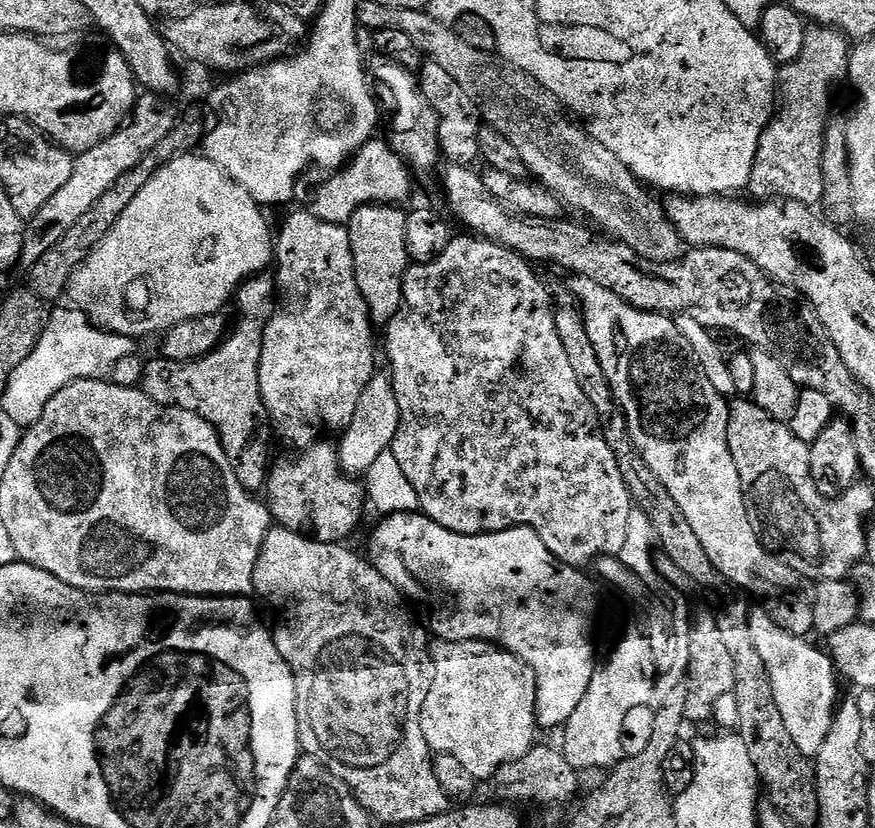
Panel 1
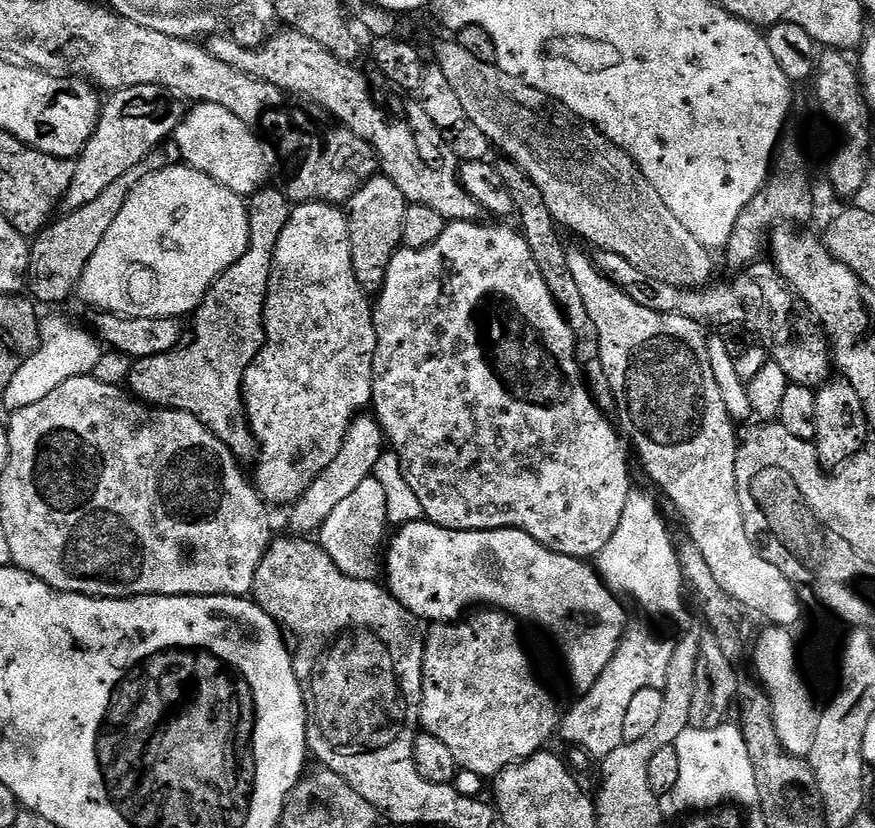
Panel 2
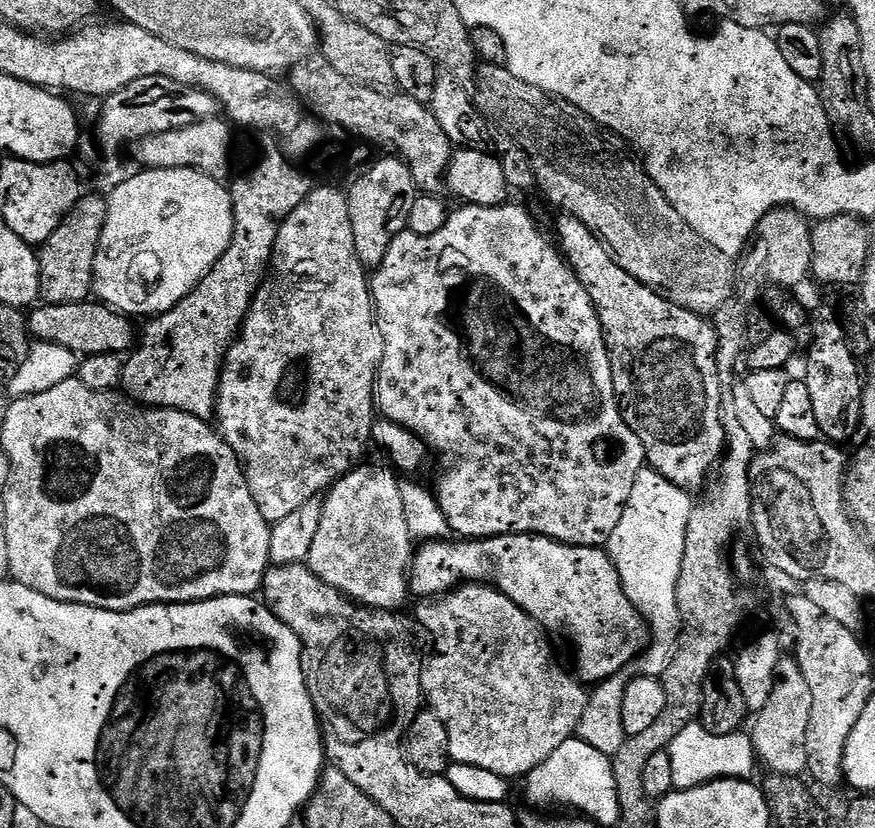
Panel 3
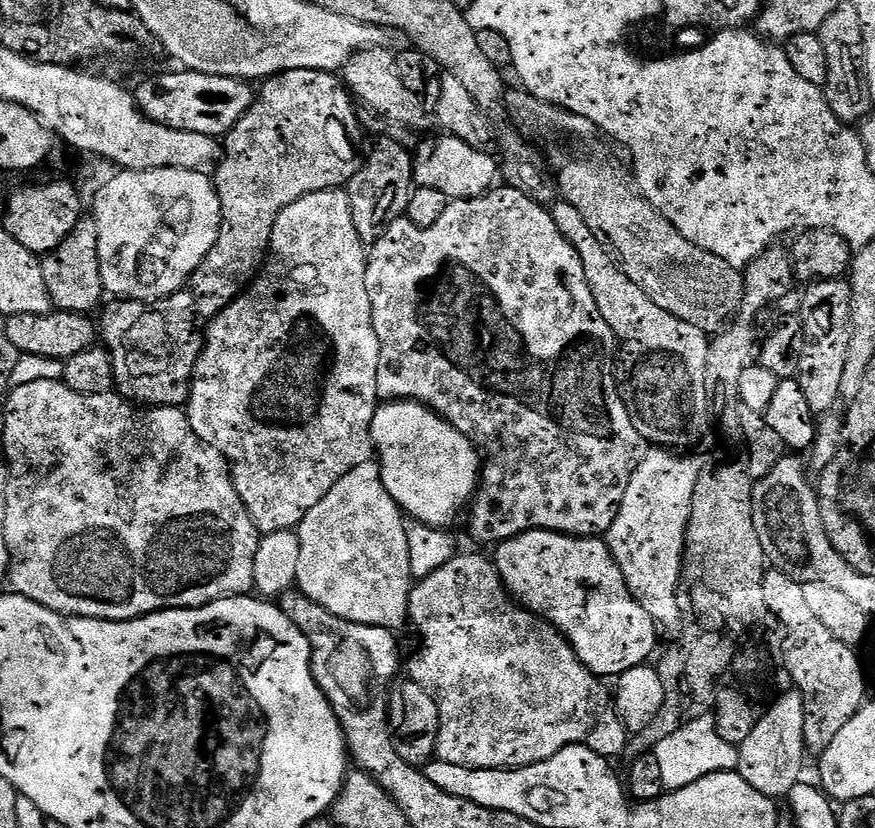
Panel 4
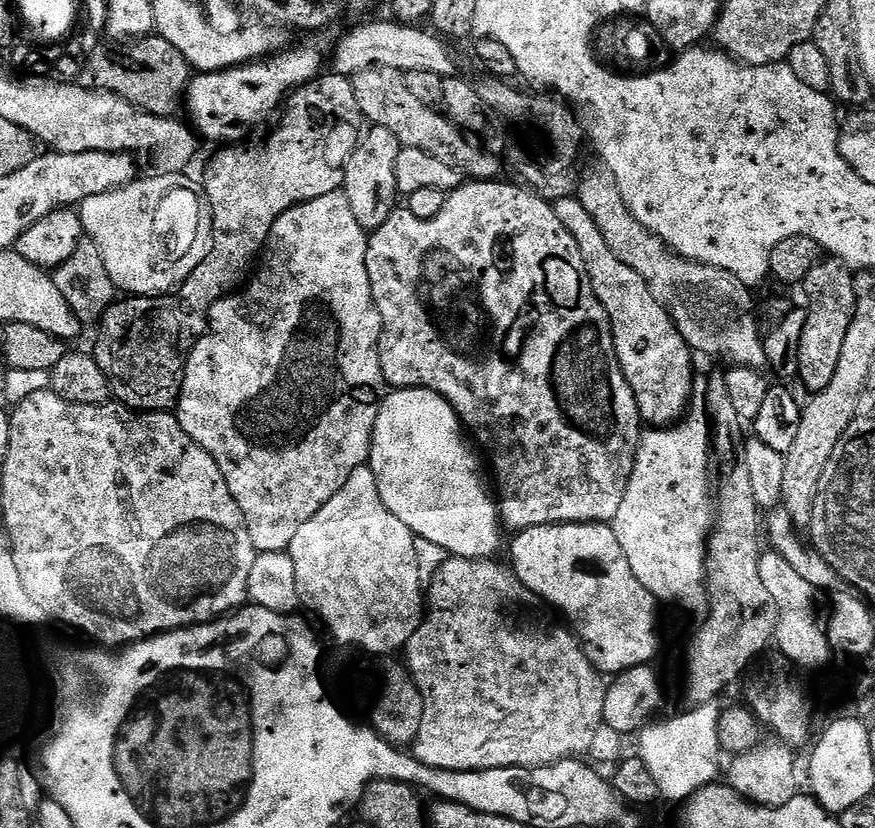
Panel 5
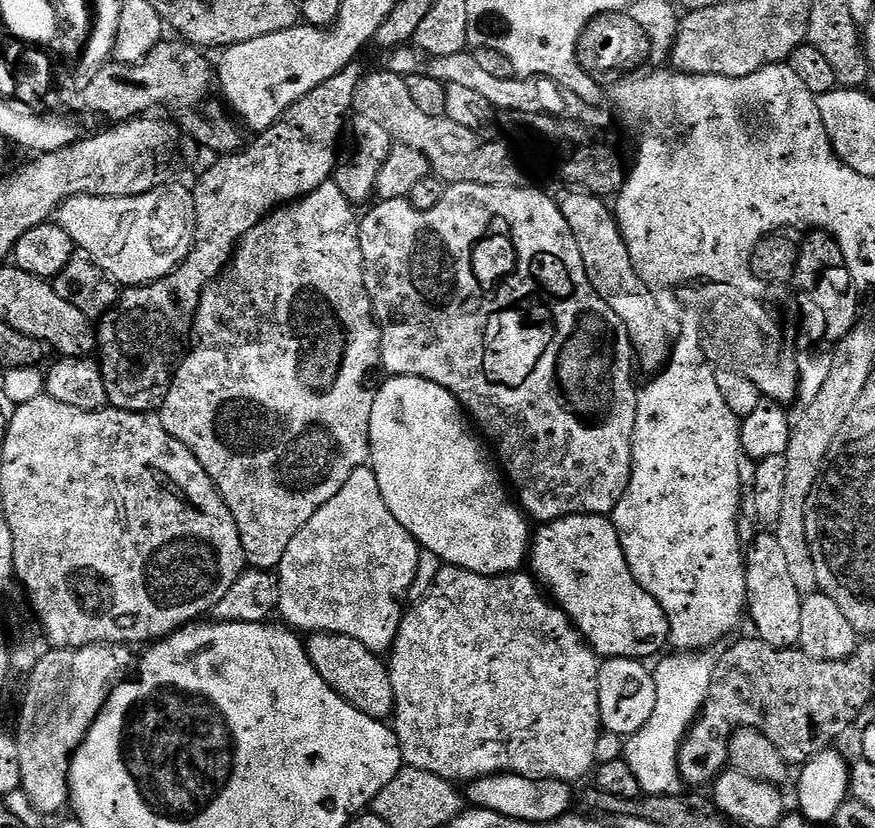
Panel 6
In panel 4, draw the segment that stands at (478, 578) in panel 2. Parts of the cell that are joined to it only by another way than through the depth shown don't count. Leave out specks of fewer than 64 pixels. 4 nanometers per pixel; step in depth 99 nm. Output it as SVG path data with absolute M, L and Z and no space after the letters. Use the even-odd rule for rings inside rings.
M523 532L495 545L494 563L505 588L523 607L549 620L568 639L574 654L597 678L619 678L626 670L647 665L656 648L657 620L629 592L620 563L600 538L564 536L560 532Z

